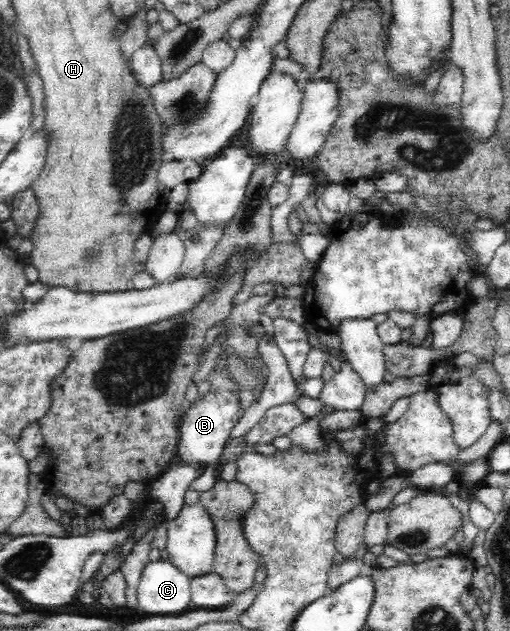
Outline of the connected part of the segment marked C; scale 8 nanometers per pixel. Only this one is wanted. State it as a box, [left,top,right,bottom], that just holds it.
[137,559,191,615]

